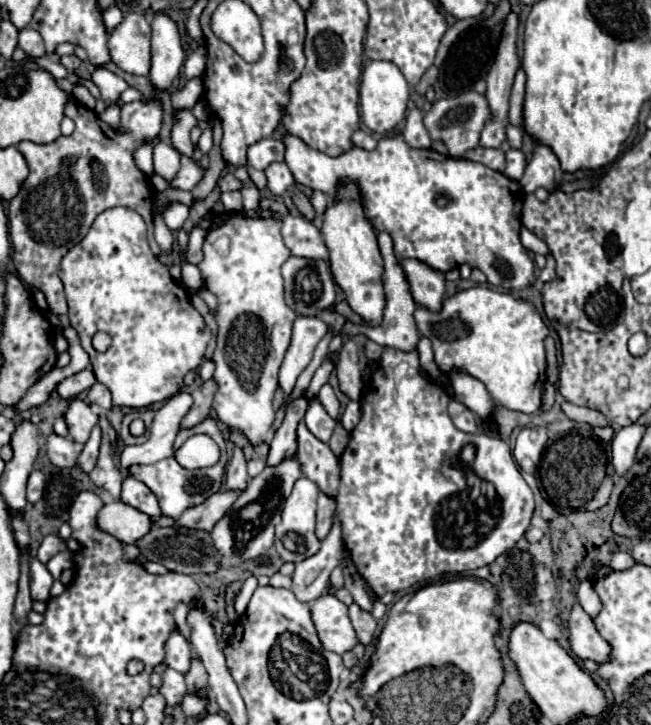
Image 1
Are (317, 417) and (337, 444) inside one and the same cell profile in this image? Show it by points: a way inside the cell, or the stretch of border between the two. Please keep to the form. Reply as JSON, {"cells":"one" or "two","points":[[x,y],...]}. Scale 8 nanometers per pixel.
{"cells":"two","points":[[328,444],[330,442],[331,436],[333,435],[335,426],[337,425],[338,421]]}

